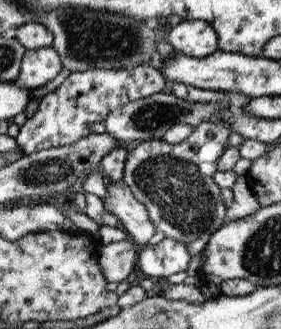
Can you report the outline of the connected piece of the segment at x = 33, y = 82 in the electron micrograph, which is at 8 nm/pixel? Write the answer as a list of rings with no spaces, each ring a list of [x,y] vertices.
[[[52,47],[25,49],[16,81],[29,90],[38,88],[53,80],[61,68],[60,58]]]

